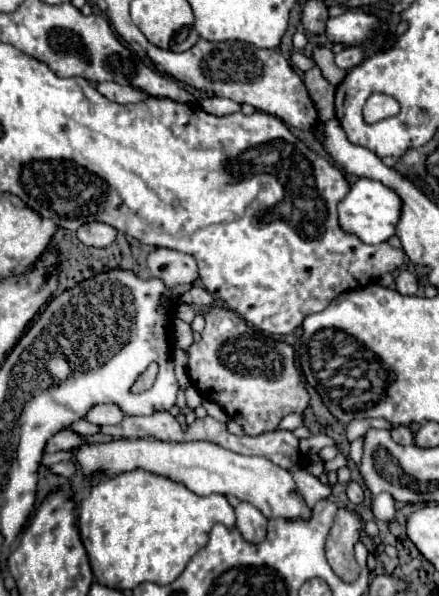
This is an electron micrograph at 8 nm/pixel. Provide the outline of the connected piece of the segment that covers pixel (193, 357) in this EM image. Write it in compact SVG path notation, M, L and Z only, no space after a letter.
M212 307L206 315L206 327L202 339L188 347L188 377L190 383L204 395L204 399L218 403L232 421L244 427L248 435L260 435L274 431L278 421L290 413L302 413L308 405L308 391L300 383L300 375L294 365L294 349L282 341L274 341L250 327L238 313L222 307Z

